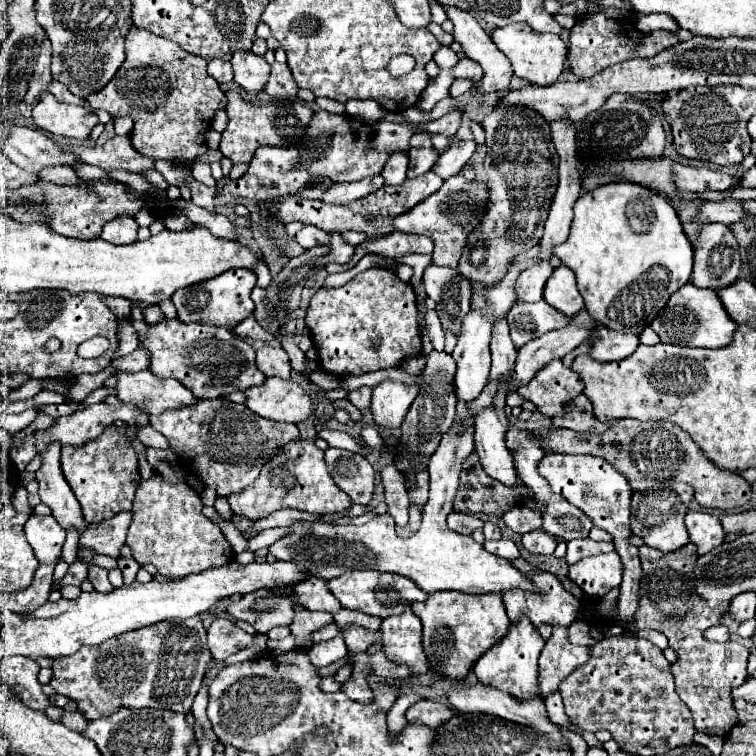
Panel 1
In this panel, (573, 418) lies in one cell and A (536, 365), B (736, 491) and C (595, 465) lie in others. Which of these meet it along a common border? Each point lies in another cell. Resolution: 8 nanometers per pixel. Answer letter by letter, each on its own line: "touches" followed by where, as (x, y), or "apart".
A: apart
B: touches (584, 432)
C: apart

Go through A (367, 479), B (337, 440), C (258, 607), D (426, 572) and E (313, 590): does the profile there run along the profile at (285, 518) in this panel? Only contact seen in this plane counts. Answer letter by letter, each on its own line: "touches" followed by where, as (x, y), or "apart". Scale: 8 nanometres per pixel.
A: apart
B: apart
C: apart
D: touches (304, 520)
E: apart

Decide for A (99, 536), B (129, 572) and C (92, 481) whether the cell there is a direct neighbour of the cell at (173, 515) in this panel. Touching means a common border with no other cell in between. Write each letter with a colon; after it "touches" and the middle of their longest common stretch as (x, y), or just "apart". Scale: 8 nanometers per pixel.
A: touches (129, 525)
B: touches (136, 561)
C: touches (134, 494)

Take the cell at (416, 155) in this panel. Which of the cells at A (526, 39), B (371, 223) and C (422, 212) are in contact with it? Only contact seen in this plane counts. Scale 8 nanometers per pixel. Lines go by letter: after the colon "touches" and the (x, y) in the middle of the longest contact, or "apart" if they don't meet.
A: apart
B: touches (419, 175)
C: apart

